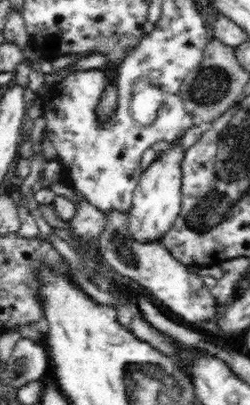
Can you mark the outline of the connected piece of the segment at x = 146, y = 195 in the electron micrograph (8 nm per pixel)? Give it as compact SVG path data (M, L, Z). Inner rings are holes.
M177 142L158 158L140 175L134 189L132 204L129 210L129 234L139 241L161 237L172 228L173 222L181 211L181 165L185 157L185 149Z

